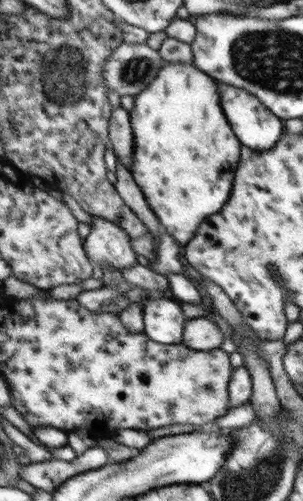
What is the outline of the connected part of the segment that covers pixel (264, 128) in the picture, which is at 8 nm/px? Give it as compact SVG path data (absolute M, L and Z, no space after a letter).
M217 81L217 84L221 95L221 106L227 117L228 125L240 140L241 145L258 152L272 149L285 130L284 121L276 117L257 97L250 95L245 89L226 85L224 81Z

